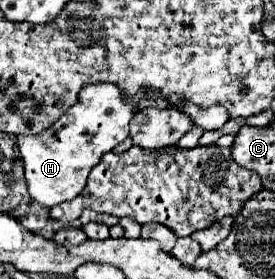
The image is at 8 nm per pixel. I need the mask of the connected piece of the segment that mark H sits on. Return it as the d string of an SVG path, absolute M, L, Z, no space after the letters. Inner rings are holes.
M112 82L86 84L78 94L78 102L52 128L36 136L18 136L30 196L42 206L74 200L84 190L88 174L100 158L129 136L130 118L138 102L156 98L158 92L150 88L140 88L134 96L126 96L118 84Z

